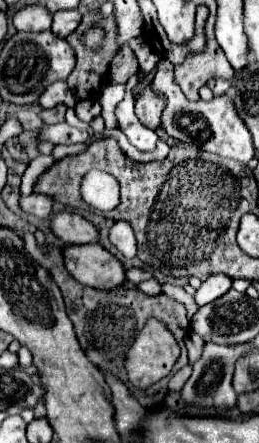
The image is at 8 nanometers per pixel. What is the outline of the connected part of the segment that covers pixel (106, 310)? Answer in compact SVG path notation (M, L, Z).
M25 231L25 233L21 233L21 237L23 237L25 249L31 253L31 257L35 261L39 261L39 265L43 265L49 271L49 275L53 277L53 281L59 285L59 289L63 293L63 299L65 299L65 305L67 305L67 315L75 325L75 333L77 333L77 339L81 343L81 349L85 351L85 355L89 357L89 361L93 365L97 365L101 371L107 371L107 373L115 375L125 385L129 385L127 375L125 375L125 359L127 359L127 353L129 353L129 345L133 345L133 339L143 329L145 321L151 319L151 317L163 321L169 327L169 331L175 335L175 339L181 347L181 355L179 355L177 363L173 365L171 375L175 375L181 367L187 365L187 351L185 351L185 345L183 345L183 337L189 329L189 319L187 319L183 303L179 303L179 301L175 301L175 299L171 299L163 293L161 295L145 295L145 293L135 291L135 289L129 289L129 291L123 291L123 289L99 291L99 289L85 287L85 285L77 283L67 273L67 269L63 265L63 253L61 253L59 247L49 245L49 251L43 253L35 243L33 233Z

